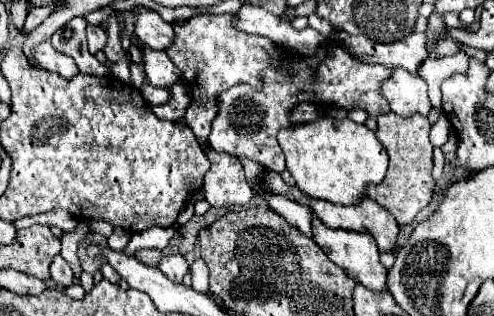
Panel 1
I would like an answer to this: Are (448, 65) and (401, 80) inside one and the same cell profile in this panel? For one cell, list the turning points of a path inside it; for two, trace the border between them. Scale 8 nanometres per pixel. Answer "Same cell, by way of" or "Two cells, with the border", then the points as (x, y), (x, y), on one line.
Two cells, with the border (416, 74), (418, 74), (427, 83), (427, 92), (433, 107)

